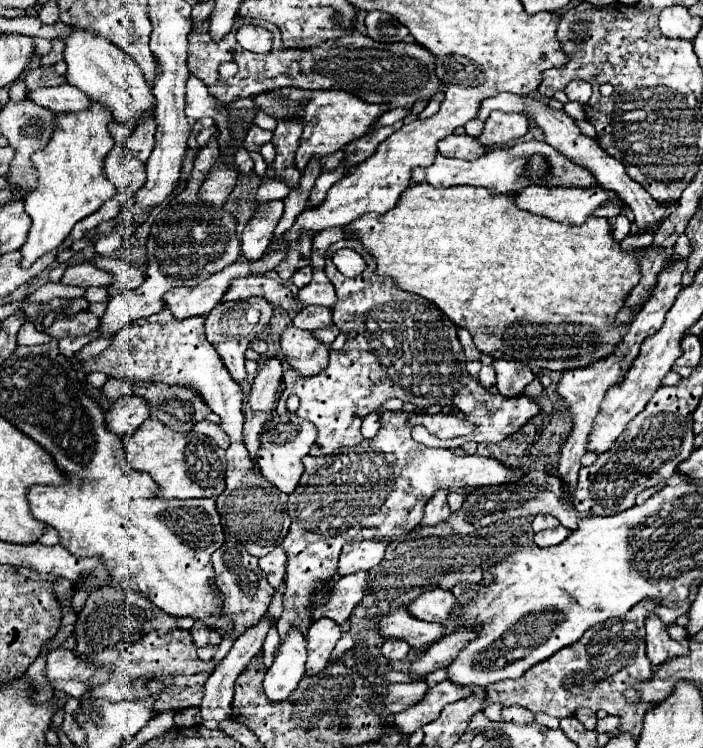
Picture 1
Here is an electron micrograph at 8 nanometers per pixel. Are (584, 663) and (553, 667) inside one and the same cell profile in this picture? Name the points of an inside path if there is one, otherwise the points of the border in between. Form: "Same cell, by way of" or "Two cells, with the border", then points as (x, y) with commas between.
Same cell, by way of (569, 665)

